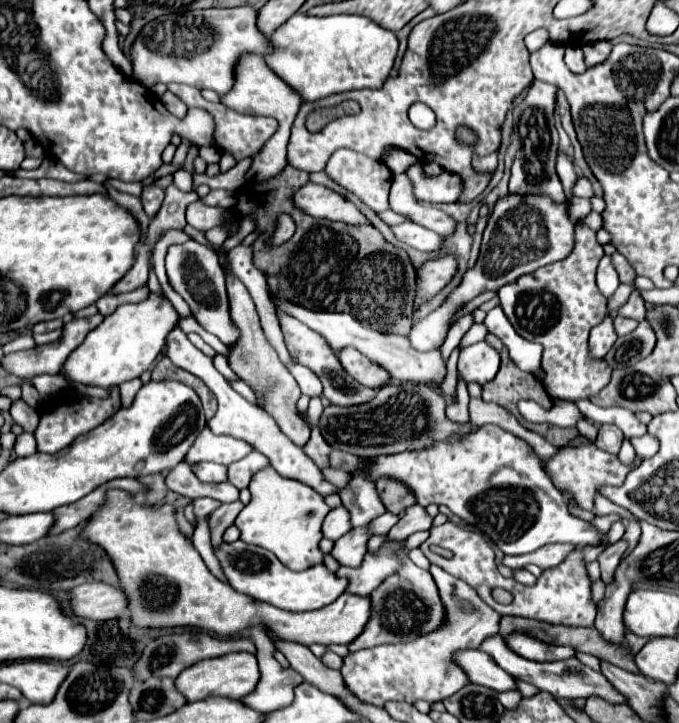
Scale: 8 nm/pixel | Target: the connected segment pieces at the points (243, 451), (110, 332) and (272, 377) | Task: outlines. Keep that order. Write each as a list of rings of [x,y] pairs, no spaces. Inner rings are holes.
[[[205,428],[199,438],[195,440],[195,444],[191,446],[191,450],[187,452],[185,460],[189,460],[191,464],[197,462],[217,462],[217,464],[233,464],[241,458],[245,458],[249,452],[253,452],[251,444],[245,444],[243,440],[237,440],[233,436],[215,436],[209,428]]]
[[[149,294],[149,298],[139,304],[123,304],[91,330],[83,344],[69,354],[61,374],[71,382],[101,388],[119,386],[125,380],[139,378],[163,350],[165,338],[177,326],[177,320],[179,314],[171,302],[157,294]]]
[[[227,276],[227,296],[229,296],[229,314],[231,314],[231,320],[233,320],[233,326],[239,330],[237,344],[233,344],[233,348],[229,348],[229,366],[231,366],[231,370],[247,386],[251,386],[251,390],[255,390],[257,394],[263,396],[263,402],[265,402],[263,408],[265,408],[265,412],[269,412],[275,418],[281,432],[285,436],[289,436],[299,448],[305,448],[305,442],[311,436],[311,428],[301,418],[301,414],[297,410],[297,404],[295,404],[301,396],[301,392],[297,388],[297,382],[287,372],[285,364],[281,364],[273,346],[267,342],[267,338],[265,338],[265,334],[259,326],[259,316],[257,316],[255,304],[253,304],[247,288],[233,276]]]

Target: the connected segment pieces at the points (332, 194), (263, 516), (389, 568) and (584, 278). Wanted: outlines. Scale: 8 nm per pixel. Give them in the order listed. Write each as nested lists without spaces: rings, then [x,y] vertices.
[[[309,182],[305,188],[301,188],[297,198],[299,198],[299,206],[315,218],[339,220],[353,226],[369,224],[367,216],[361,214],[361,210],[353,202],[349,202],[347,198],[325,186],[315,186],[314,183]]]
[[[265,468],[251,478],[249,484],[251,502],[241,510],[235,520],[235,526],[241,532],[241,540],[247,544],[257,544],[269,552],[273,552],[281,564],[289,570],[305,570],[323,562],[323,552],[319,550],[321,522],[331,510],[323,496],[313,488],[279,476],[273,468]]]
[[[387,542],[385,548],[377,556],[367,554],[359,568],[339,568],[335,574],[349,580],[349,588],[345,592],[357,592],[357,596],[367,596],[373,588],[377,588],[385,576],[393,574],[399,568],[397,558],[393,556],[395,542]]]
[[[577,224],[573,252],[565,260],[547,264],[499,290],[501,308],[517,334],[539,342],[545,348],[541,360],[545,372],[543,386],[553,398],[585,400],[595,396],[611,380],[611,368],[605,360],[591,360],[587,348],[589,330],[607,316],[607,298],[595,284],[595,270],[601,258],[603,248],[597,242],[595,232],[585,224]]]

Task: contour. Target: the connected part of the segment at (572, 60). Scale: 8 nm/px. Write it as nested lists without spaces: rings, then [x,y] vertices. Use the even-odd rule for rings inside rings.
[[[567,46],[564,53],[564,62],[571,68],[571,72],[583,72],[585,66],[585,56],[581,48],[571,48]]]

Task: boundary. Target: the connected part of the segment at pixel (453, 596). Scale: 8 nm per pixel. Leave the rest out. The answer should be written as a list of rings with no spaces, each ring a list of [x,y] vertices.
[[[435,564],[429,566],[429,572],[439,588],[439,596],[445,604],[445,624],[411,644],[389,644],[389,646],[375,646],[369,650],[359,650],[355,654],[349,654],[343,658],[343,680],[349,690],[361,700],[383,706],[387,700],[401,700],[401,702],[415,702],[415,700],[427,700],[437,702],[451,694],[455,694],[459,688],[469,684],[467,676],[451,664],[451,654],[461,648],[479,648],[479,644],[499,632],[499,614],[489,608],[477,592],[467,586],[463,580],[453,578],[451,574],[445,574],[445,570],[437,568]]]

